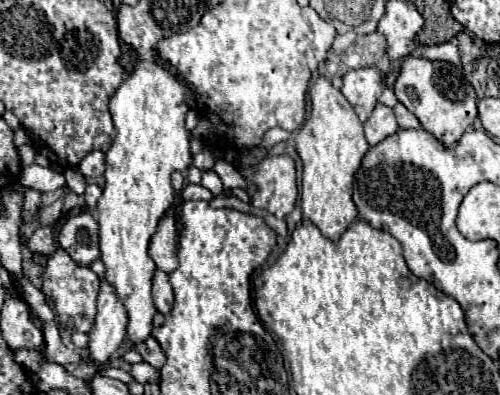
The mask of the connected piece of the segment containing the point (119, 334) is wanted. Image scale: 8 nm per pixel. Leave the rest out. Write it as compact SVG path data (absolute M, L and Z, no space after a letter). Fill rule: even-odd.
M99 259L90 268L100 276L100 292L98 292L96 324L90 330L88 350L90 350L90 360L96 364L102 364L122 344L126 336L128 316L126 316L124 304L118 300L118 294L114 292L114 286L104 278L106 266Z

